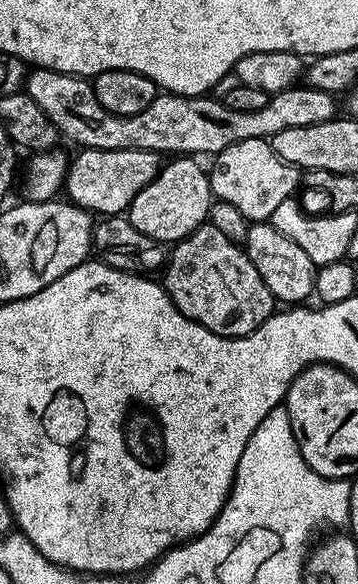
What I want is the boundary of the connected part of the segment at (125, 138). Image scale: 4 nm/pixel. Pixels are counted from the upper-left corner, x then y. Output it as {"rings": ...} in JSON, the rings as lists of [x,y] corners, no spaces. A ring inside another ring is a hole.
{"rings":[[[37,67],[29,70],[26,80],[26,93],[54,121],[54,125],[60,130],[61,136],[65,140],[73,139],[80,143],[81,148],[102,149],[103,151],[113,151],[114,149],[130,149],[131,151],[154,151],[165,153],[172,157],[201,157],[208,155],[214,157],[222,149],[234,145],[238,141],[250,141],[251,139],[271,140],[273,135],[282,133],[282,129],[299,129],[305,125],[322,125],[322,121],[330,121],[337,118],[336,111],[337,96],[331,95],[329,91],[323,91],[317,87],[307,85],[297,85],[282,89],[278,94],[271,96],[262,109],[257,109],[251,113],[241,113],[238,109],[230,109],[219,99],[205,97],[202,95],[169,95],[167,93],[157,94],[156,99],[142,113],[121,117],[102,109],[98,97],[94,93],[91,82],[87,78],[78,75],[67,75],[58,73],[54,69]]]}

